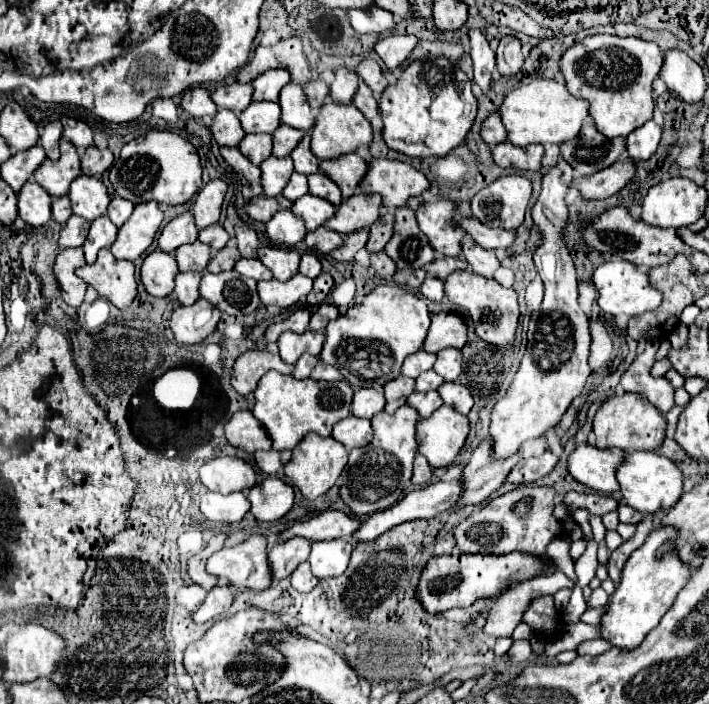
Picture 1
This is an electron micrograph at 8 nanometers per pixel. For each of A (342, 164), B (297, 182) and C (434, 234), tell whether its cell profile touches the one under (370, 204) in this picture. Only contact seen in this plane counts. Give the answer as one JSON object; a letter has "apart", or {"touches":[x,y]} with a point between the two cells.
{"A":{"touches":[351,195]},"B":"apart","C":"apart"}

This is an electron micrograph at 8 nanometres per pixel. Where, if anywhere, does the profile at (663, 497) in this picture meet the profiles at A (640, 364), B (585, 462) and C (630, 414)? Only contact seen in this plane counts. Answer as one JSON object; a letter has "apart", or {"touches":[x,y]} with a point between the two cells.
{"A":"apart","B":{"touches":[615,472]},"C":{"touches":[641,450]}}

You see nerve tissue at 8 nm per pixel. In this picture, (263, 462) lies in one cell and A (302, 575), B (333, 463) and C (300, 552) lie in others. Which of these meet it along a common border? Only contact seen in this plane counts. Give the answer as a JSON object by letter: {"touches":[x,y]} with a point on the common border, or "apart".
{"A":"apart","B":{"touches":[288,461]},"C":"apart"}

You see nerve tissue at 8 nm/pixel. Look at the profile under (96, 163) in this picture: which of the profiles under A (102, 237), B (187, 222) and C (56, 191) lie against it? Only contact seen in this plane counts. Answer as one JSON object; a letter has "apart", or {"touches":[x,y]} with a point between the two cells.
{"A":"apart","B":"apart","C":{"touches":[80,163]}}

